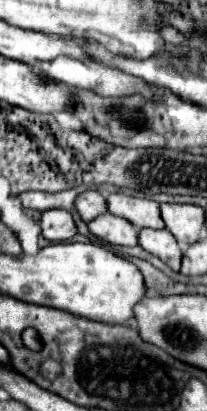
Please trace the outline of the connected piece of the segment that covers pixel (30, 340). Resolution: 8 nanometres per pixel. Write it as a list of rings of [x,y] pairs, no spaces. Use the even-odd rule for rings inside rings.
[[[26,328],[26,330],[22,332],[22,342],[24,342],[24,346],[26,346],[28,350],[34,350],[34,352],[38,352],[38,350],[42,348],[40,336],[38,336],[38,332],[36,332],[34,328]]]

